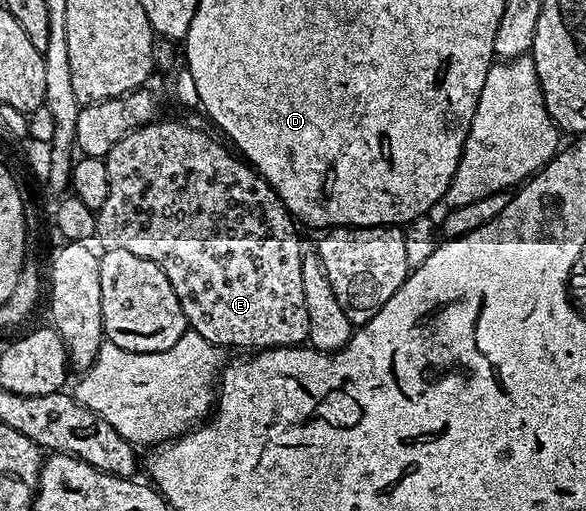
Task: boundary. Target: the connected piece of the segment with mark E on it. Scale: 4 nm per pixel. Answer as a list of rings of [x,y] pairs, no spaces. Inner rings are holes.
[[[154,120],[146,126],[140,126],[135,132],[123,136],[123,140],[119,140],[119,144],[115,144],[115,148],[111,148],[111,152],[104,158],[107,164],[107,177],[111,180],[111,192],[108,193],[103,208],[96,211],[96,237],[102,238],[108,249],[123,248],[125,252],[135,252],[135,256],[143,256],[143,260],[151,260],[159,264],[163,276],[171,280],[171,288],[175,288],[175,296],[179,296],[179,304],[183,308],[188,329],[203,336],[203,340],[207,340],[211,345],[222,348],[242,346],[245,349],[242,351],[245,352],[254,348],[268,350],[275,346],[302,345],[308,339],[309,325],[307,304],[303,300],[303,264],[301,263],[303,247],[297,236],[298,223],[293,215],[281,202],[279,195],[266,184],[264,178],[248,162],[238,157],[224,141],[216,142],[207,131],[200,130],[197,126],[188,126],[185,122],[161,121]]]

